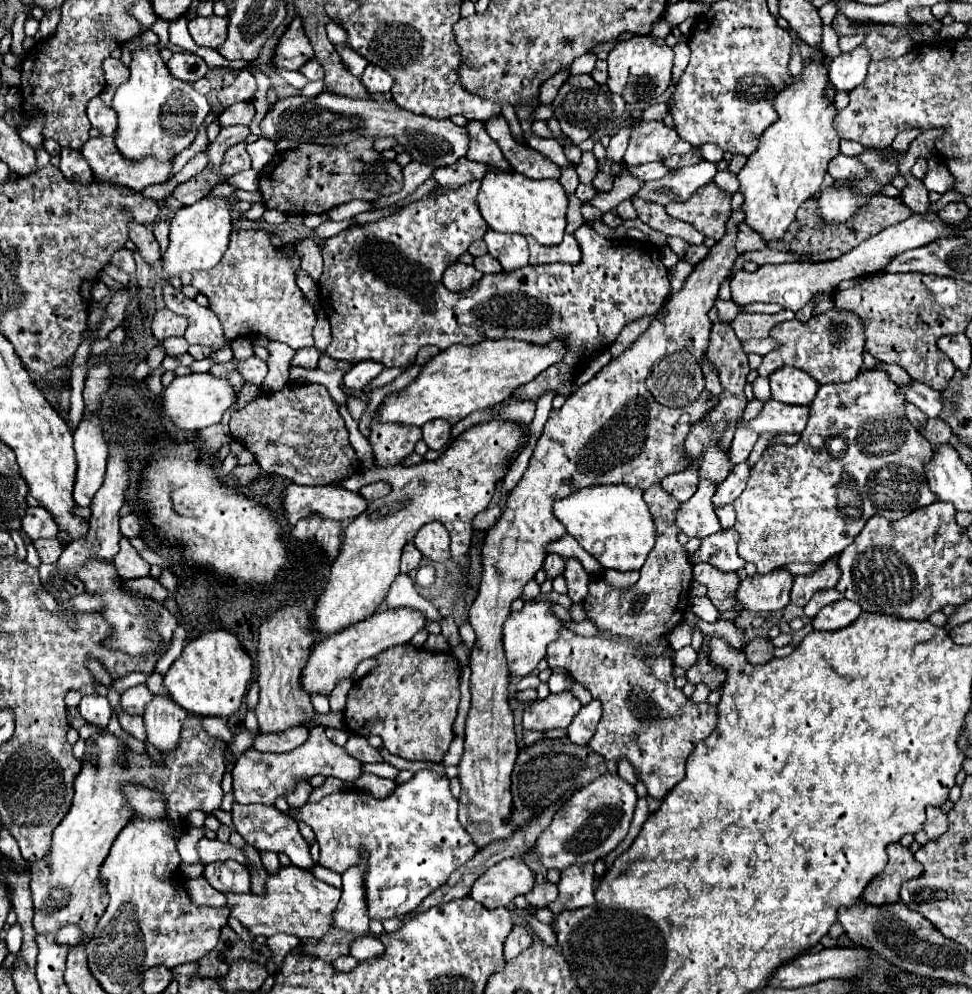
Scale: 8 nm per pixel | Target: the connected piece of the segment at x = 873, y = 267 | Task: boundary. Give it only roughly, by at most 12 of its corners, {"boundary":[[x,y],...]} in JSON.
{"boundary":[[912,215],[828,263],[762,265],[732,277],[732,301],[800,311],[814,293],[954,235]]}

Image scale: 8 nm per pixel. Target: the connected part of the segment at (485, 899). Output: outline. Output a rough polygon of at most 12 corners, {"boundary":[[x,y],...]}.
{"boundary":[[522,859],[492,865],[470,897],[488,909],[526,895],[536,873]]}

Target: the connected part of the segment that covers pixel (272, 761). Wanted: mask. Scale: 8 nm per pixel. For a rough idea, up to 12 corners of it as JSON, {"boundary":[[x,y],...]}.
{"boundary":[[310,729],[288,753],[244,751],[238,803],[272,805],[314,775],[354,785],[362,761]]}

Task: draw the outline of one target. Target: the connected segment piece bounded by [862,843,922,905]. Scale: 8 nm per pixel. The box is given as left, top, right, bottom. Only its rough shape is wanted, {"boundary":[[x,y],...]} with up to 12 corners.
{"boundary":[[890,843],[886,869],[862,893],[870,905],[900,901],[902,883],[922,873],[914,855]]}

